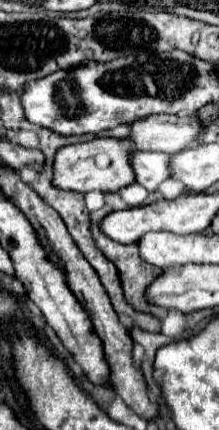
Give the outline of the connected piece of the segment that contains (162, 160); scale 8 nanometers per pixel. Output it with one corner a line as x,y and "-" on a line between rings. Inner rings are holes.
134,150
132,156
132,168
136,172
136,182
142,184
148,192
158,190
158,186
172,178
172,170
168,166
168,156
158,152
140,152

